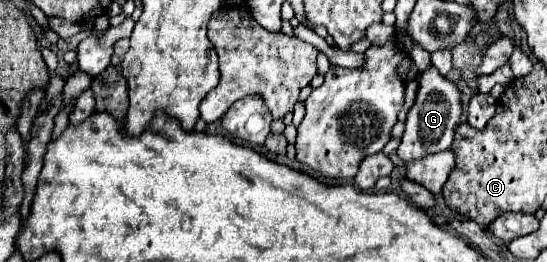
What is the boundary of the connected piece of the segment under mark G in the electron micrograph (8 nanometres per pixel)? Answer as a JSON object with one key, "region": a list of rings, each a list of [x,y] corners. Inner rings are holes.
{"region":[[[433,66],[427,72],[423,72],[417,80],[419,80],[419,92],[417,92],[413,108],[409,110],[407,128],[405,128],[401,146],[397,148],[397,156],[403,162],[447,150],[453,142],[455,126],[461,122],[461,100],[459,100],[459,90],[455,84],[443,78]]]}

